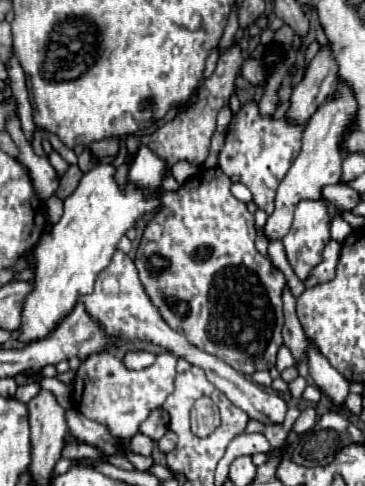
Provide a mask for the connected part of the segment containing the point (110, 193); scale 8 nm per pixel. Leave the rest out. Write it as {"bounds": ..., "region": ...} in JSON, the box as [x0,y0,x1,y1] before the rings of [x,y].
{"bounds":[21,145,179,343],"region":[[[139,145],[133,163],[129,163],[123,189],[115,181],[115,173],[115,165],[103,163],[87,171],[77,189],[65,199],[65,213],[61,221],[55,223],[51,235],[43,235],[33,249],[37,257],[35,289],[25,301],[21,341],[29,343],[45,337],[73,309],[79,295],[93,291],[95,277],[109,265],[113,253],[117,251],[119,239],[137,225],[139,217],[161,205],[161,197],[153,195],[155,191],[179,189],[167,161],[149,151],[147,145]]]}

